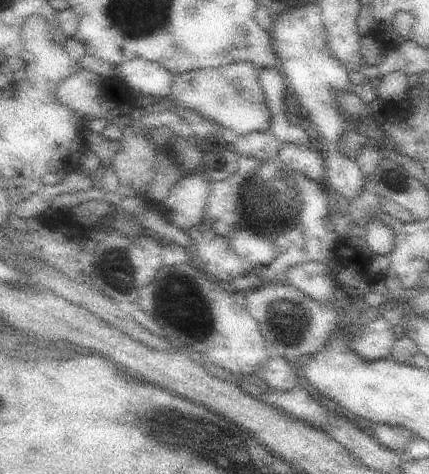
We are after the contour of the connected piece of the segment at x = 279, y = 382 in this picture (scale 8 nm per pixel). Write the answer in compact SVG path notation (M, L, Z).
M274 353L269 364L256 375L272 389L278 391L290 391L304 384L298 368L290 365L286 359Z

